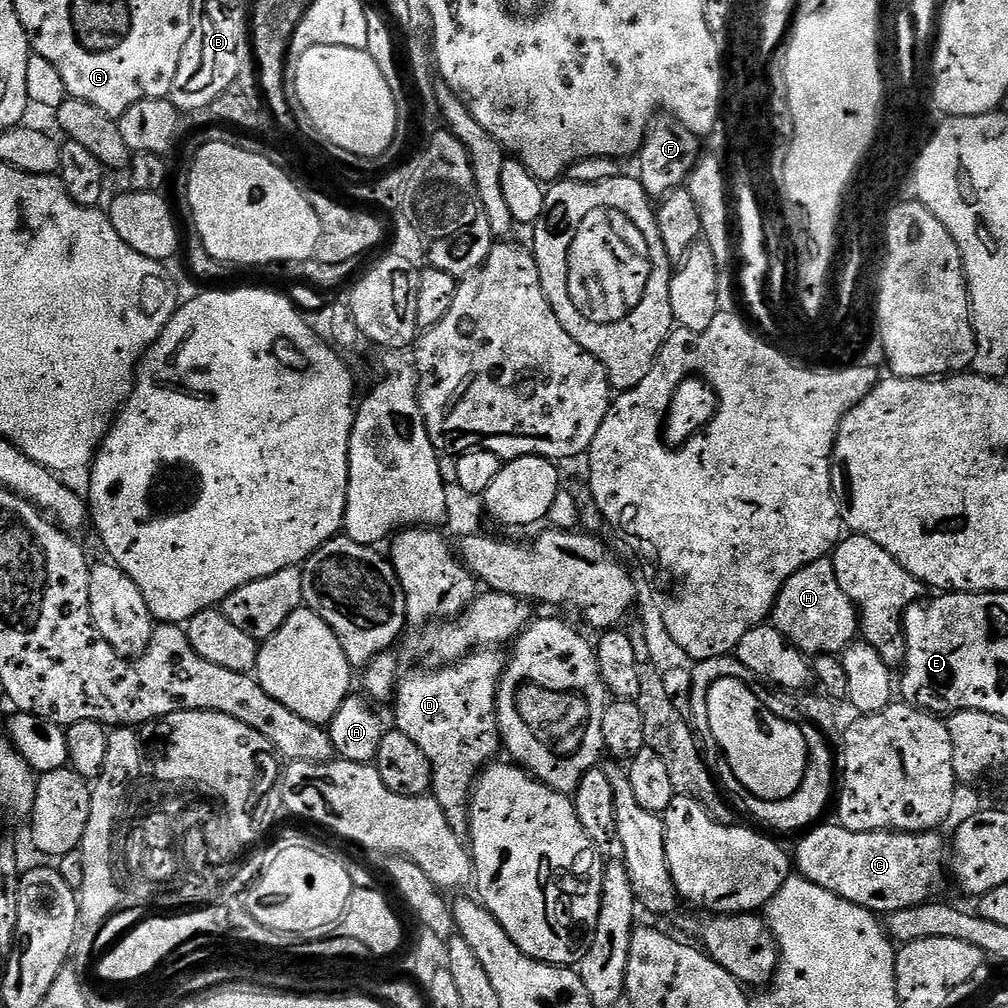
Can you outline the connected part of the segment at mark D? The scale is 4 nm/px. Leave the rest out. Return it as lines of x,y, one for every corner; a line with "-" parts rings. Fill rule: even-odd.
473,650
467,656
454,664
437,667
436,672
412,672
408,677
401,679
396,685
394,693
394,705
396,704
396,724
395,727
402,734
406,734
406,738
412,739
418,746
418,750
422,750
422,754
426,754
426,758
430,758
430,766
432,767
432,787
430,794
438,802
438,806
442,806
442,810
446,814
446,822
450,822
450,830
454,830
461,838
468,836
468,806
472,798
472,790
476,782
477,776
497,759
496,751
499,753
502,748
500,739
500,723
498,722
498,714
496,713
496,686
499,684
504,666
506,663
505,653
500,650

